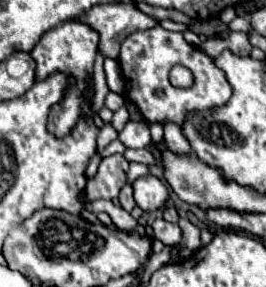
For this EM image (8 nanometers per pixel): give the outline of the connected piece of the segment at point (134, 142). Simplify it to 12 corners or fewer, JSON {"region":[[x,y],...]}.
{"region":[[127,122],[119,140],[127,148],[151,144],[147,122]]}

